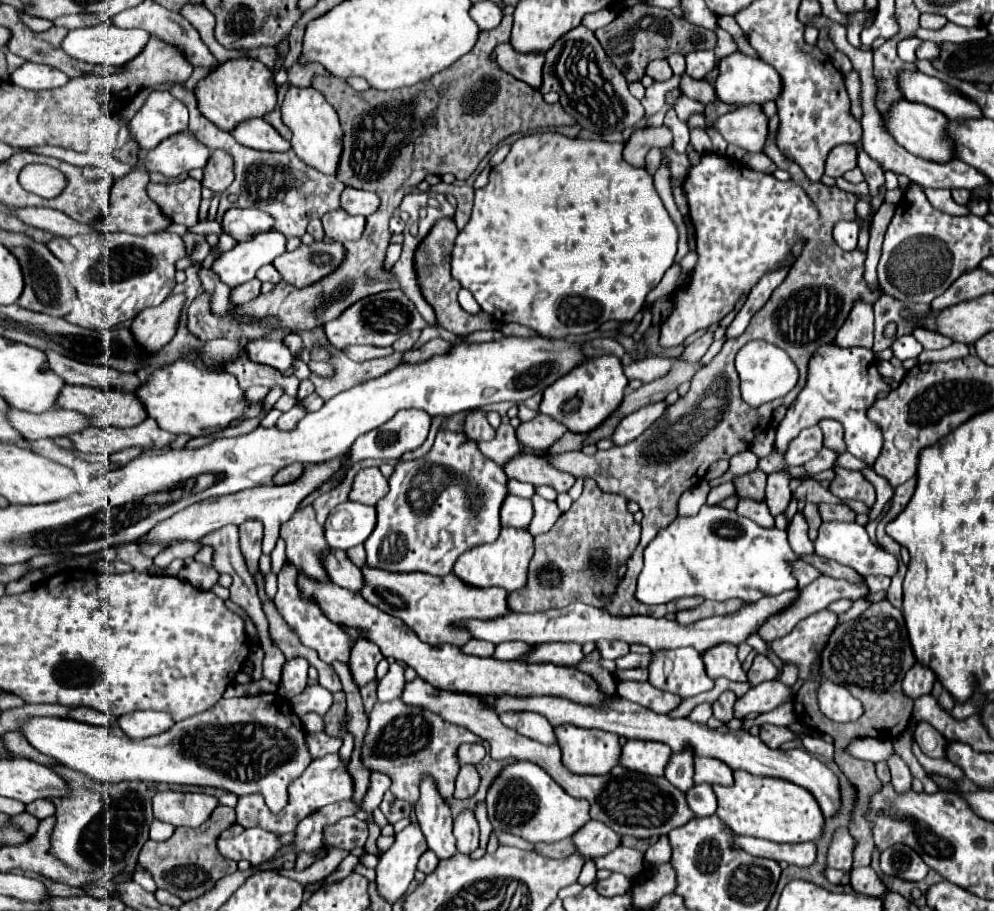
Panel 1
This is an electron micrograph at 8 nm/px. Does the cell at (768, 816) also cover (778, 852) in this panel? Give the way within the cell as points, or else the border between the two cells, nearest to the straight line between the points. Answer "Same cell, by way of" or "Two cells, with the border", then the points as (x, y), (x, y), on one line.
Two cells, with the border (732, 834), (756, 837), (759, 839), (766, 839), (769, 841), (774, 841), (775, 843), (784, 844), (815, 842)

